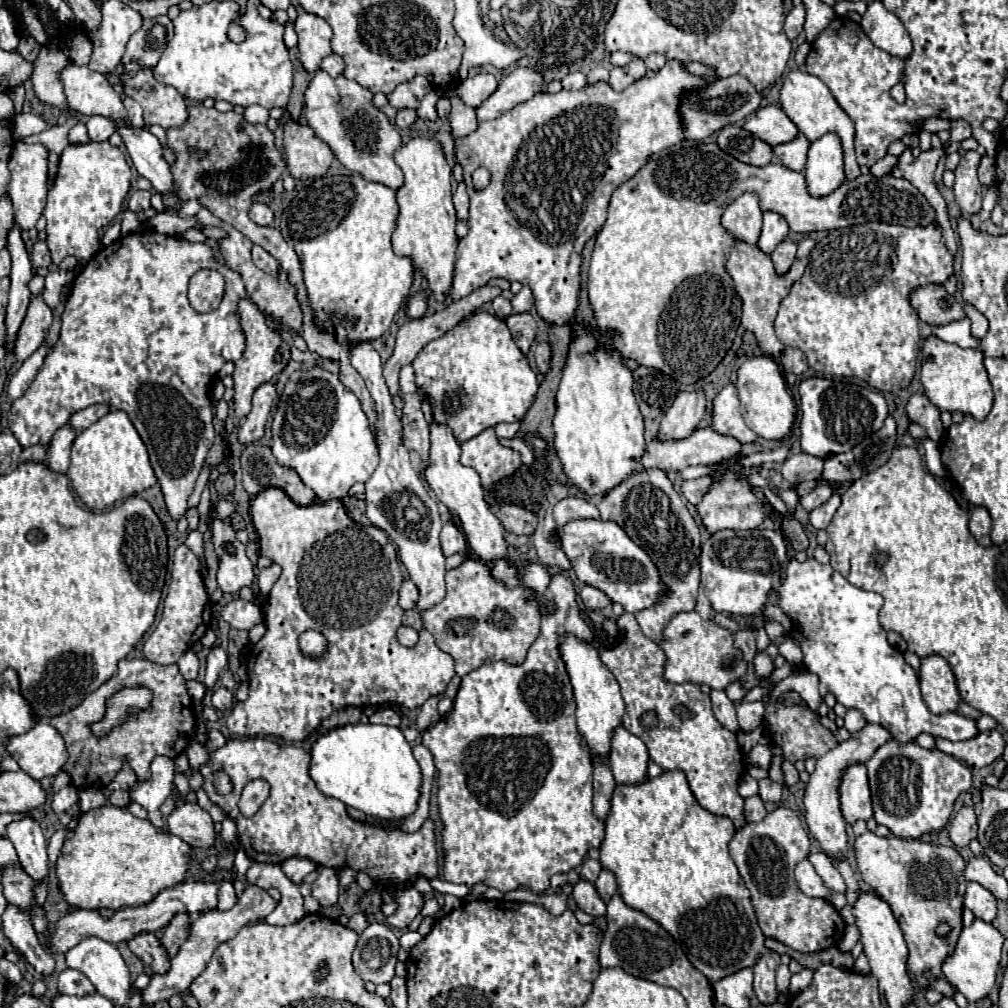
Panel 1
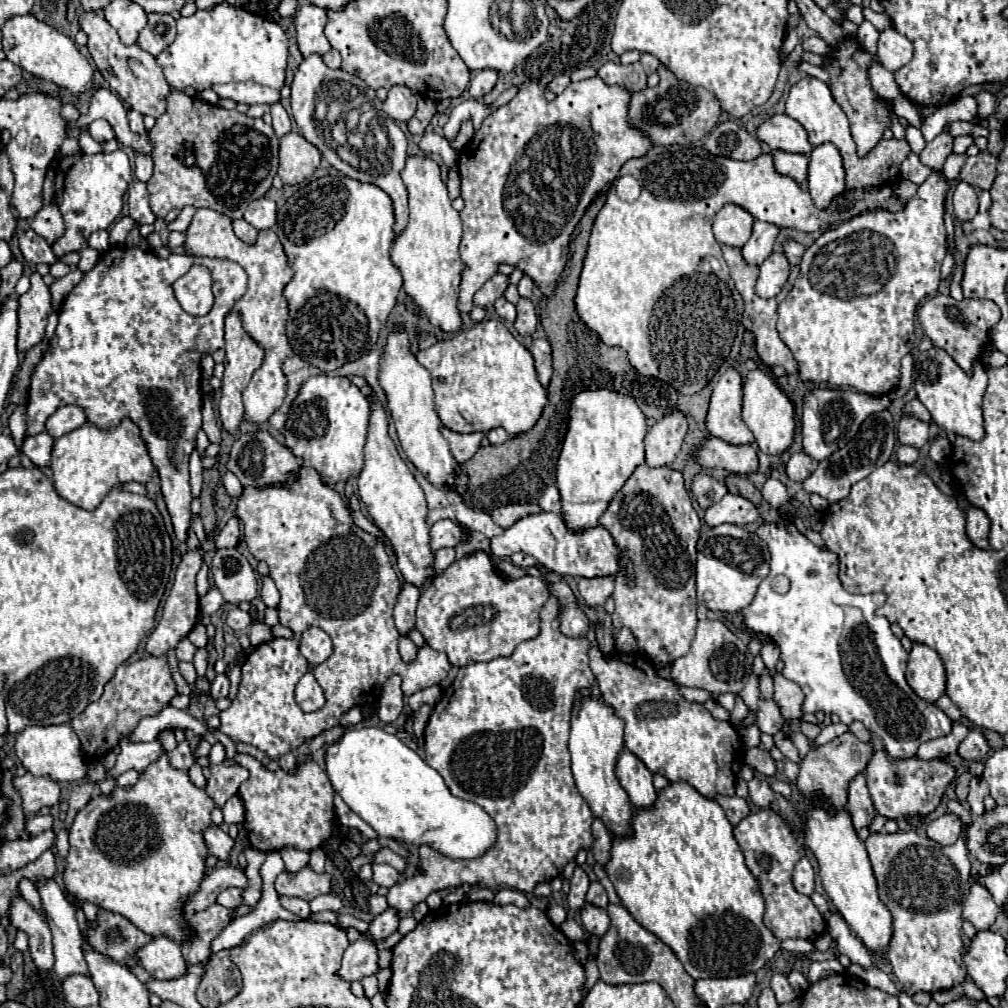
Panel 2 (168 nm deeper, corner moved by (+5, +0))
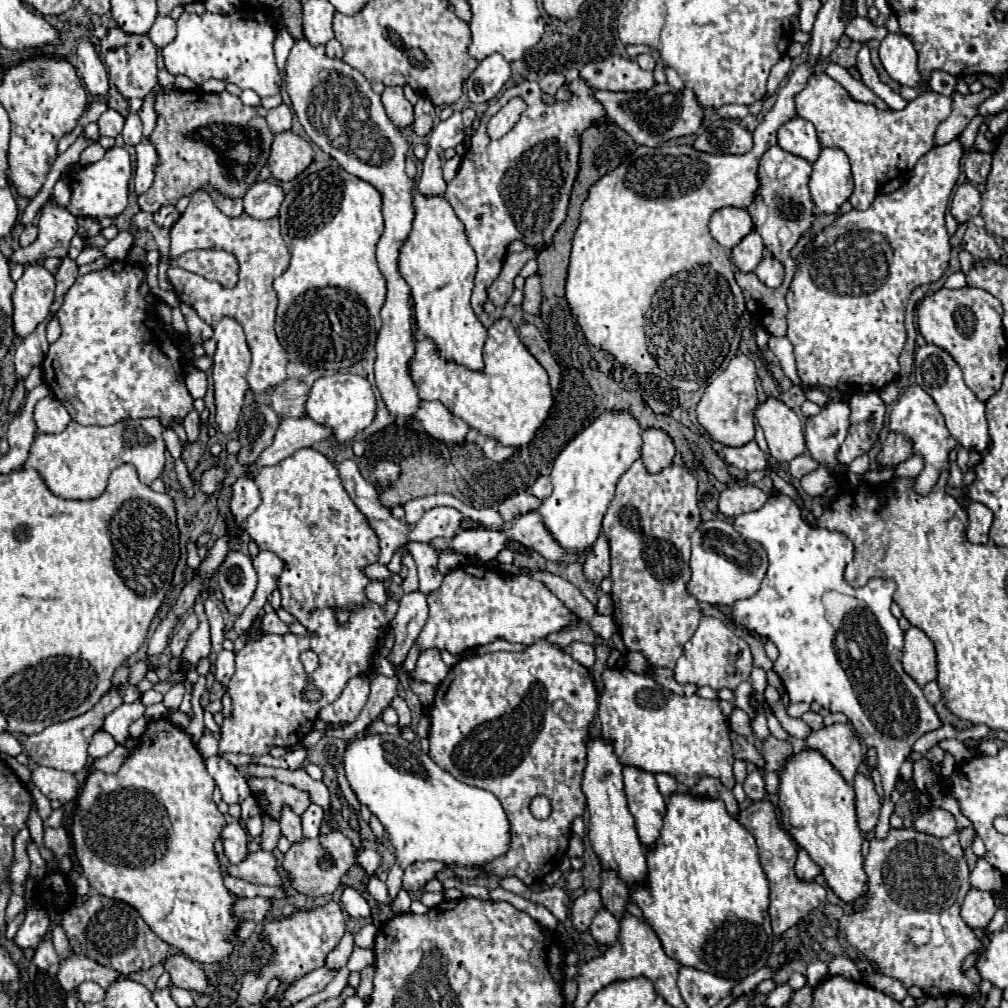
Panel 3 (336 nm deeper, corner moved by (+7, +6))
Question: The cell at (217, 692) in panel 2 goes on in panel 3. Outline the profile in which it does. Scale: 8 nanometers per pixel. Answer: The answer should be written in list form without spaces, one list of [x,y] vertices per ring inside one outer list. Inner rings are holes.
[[[221,651],[217,655],[217,663],[215,663],[215,677],[225,685],[231,675],[235,673],[235,653],[233,651]]]

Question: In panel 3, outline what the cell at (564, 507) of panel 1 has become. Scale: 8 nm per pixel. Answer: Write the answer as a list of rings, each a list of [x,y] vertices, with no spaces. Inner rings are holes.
[[[539,477],[539,479],[533,483],[533,487],[531,487],[531,493],[533,493],[535,497],[539,497],[539,499],[547,499],[547,497],[551,495],[551,491],[553,491],[553,487],[551,487],[549,477]]]

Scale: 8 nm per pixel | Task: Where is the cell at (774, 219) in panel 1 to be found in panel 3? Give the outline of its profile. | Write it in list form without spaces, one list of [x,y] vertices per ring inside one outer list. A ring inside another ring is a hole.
[[[751,231],[739,245],[735,245],[729,253],[729,259],[733,261],[733,265],[743,271],[743,273],[751,273],[757,269],[759,261],[763,259],[763,241],[759,237],[757,231]]]

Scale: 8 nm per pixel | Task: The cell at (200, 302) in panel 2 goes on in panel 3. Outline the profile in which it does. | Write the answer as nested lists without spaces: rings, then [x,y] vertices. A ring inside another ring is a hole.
[[[195,191],[190,196],[190,202],[185,213],[171,227],[171,259],[181,257],[187,251],[195,249],[223,249],[233,253],[239,263],[239,281],[235,287],[225,289],[215,281],[207,281],[197,273],[189,273],[181,267],[169,267],[167,279],[173,285],[175,295],[181,303],[191,305],[199,317],[215,327],[225,315],[239,321],[247,335],[247,345],[251,349],[253,361],[247,373],[247,383],[251,391],[263,393],[269,387],[275,387],[285,381],[285,365],[287,353],[275,335],[275,307],[277,295],[273,291],[273,279],[281,275],[289,267],[289,251],[279,233],[279,219],[253,219],[247,213],[239,217],[227,217],[213,203],[209,193]]]

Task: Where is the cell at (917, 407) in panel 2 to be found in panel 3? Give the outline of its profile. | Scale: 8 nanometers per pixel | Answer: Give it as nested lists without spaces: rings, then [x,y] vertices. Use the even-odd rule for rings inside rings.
[[[919,385],[909,387],[909,389],[893,403],[893,409],[891,409],[891,415],[889,415],[889,431],[891,431],[891,433],[897,433],[897,435],[903,435],[903,437],[911,443],[913,455],[923,457],[925,467],[923,467],[923,471],[915,477],[913,489],[915,489],[915,493],[919,493],[919,495],[931,493],[931,489],[935,487],[935,483],[937,483],[939,477],[941,477],[941,471],[951,467],[949,453],[957,447],[957,441],[955,441],[955,439],[951,437],[951,433],[947,431],[945,419],[943,419],[941,411],[937,409],[935,401],[933,401]]]

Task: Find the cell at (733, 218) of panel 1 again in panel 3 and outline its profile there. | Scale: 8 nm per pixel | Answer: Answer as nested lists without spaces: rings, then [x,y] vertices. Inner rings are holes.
[[[725,207],[713,213],[709,221],[711,237],[725,249],[733,249],[747,233],[753,231],[753,221],[745,209]]]

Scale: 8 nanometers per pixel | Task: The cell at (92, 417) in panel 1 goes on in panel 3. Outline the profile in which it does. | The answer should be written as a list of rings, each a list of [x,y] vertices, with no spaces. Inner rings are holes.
[[[43,397],[33,409],[33,419],[37,433],[61,433],[71,421],[71,415],[55,397]]]

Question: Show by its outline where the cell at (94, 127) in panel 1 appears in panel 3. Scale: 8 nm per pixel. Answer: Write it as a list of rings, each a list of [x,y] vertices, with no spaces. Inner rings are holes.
[[[107,109],[99,117],[99,131],[101,135],[107,135],[107,137],[117,137],[123,131],[123,125],[125,125],[125,119],[115,109]]]

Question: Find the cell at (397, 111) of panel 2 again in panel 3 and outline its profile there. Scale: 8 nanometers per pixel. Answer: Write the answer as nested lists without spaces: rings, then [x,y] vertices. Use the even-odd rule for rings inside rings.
[[[385,87],[385,91],[381,93],[381,101],[387,117],[397,129],[413,125],[413,105],[405,99],[403,87]]]

